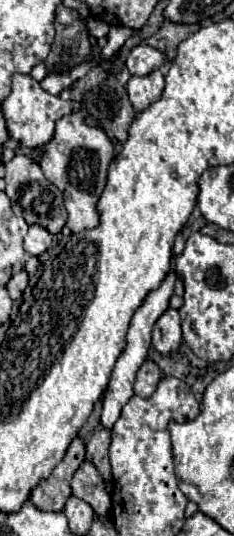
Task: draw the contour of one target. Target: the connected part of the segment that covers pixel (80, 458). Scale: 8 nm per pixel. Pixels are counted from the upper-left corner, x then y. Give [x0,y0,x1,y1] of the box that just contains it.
[30,438,86,512]

